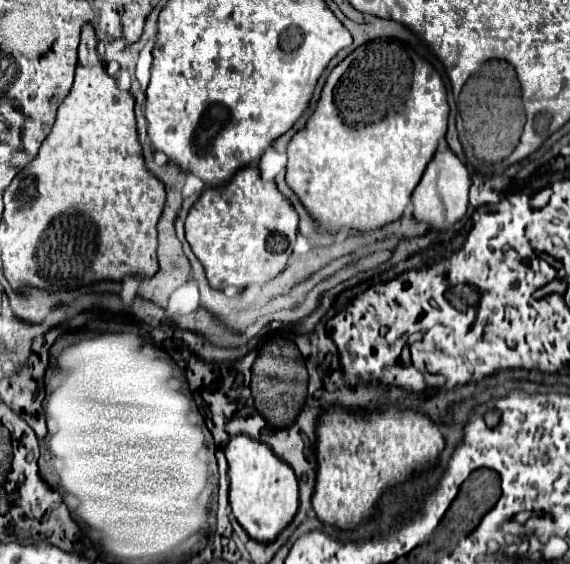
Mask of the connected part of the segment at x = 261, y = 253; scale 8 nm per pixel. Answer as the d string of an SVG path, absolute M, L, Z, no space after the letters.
M258 169L240 171L232 183L228 183L228 191L204 191L200 199L192 205L186 219L186 241L190 243L194 255L204 267L208 285L212 289L226 287L250 287L262 285L274 279L284 271L288 257L292 255L298 233L298 215L292 205L280 195L274 181L262 181Z

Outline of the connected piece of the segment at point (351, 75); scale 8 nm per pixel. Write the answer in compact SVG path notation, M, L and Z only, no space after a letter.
M394 39L364 43L364 47L352 51L352 55L332 69L308 125L292 137L286 183L322 231L338 233L346 229L348 235L360 235L382 229L404 215L414 187L434 157L440 139L446 135L446 123L446 89L430 63Z

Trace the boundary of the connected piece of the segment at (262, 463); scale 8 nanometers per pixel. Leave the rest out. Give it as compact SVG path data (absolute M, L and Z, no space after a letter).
M248 435L236 437L226 447L228 459L228 475L230 475L230 507L236 521L248 533L250 539L260 543L272 543L276 537L292 523L298 513L298 479L294 471L264 447L264 443L256 439L248 439Z

